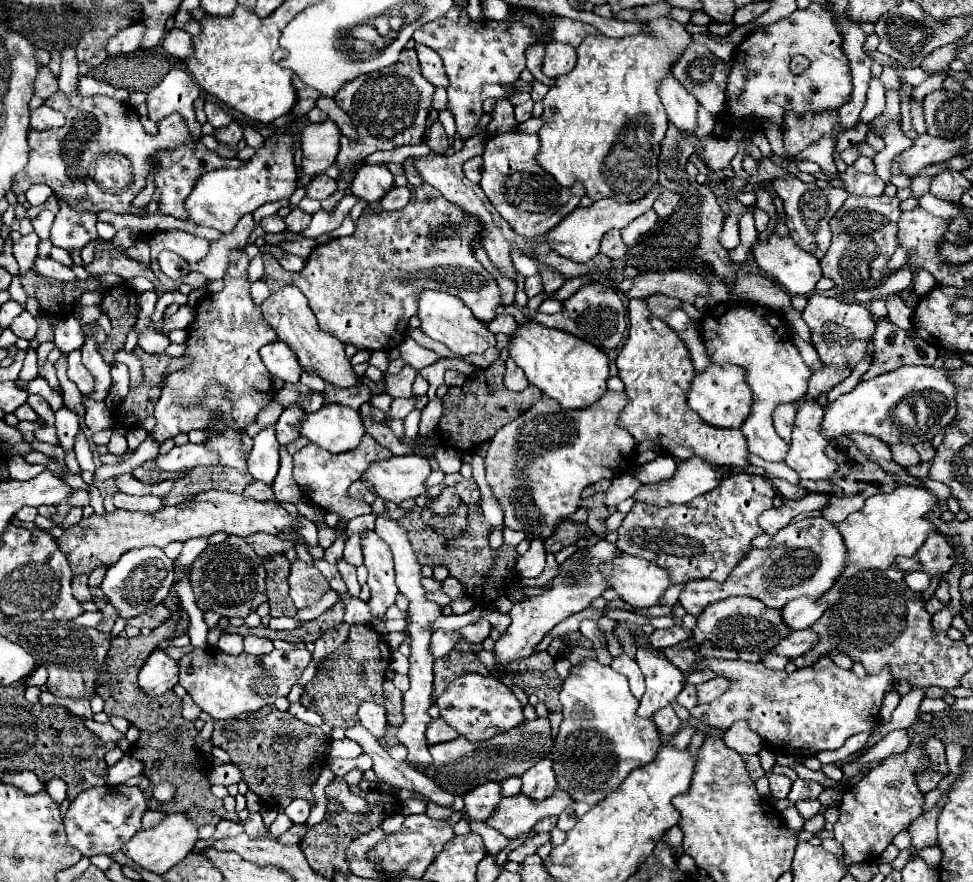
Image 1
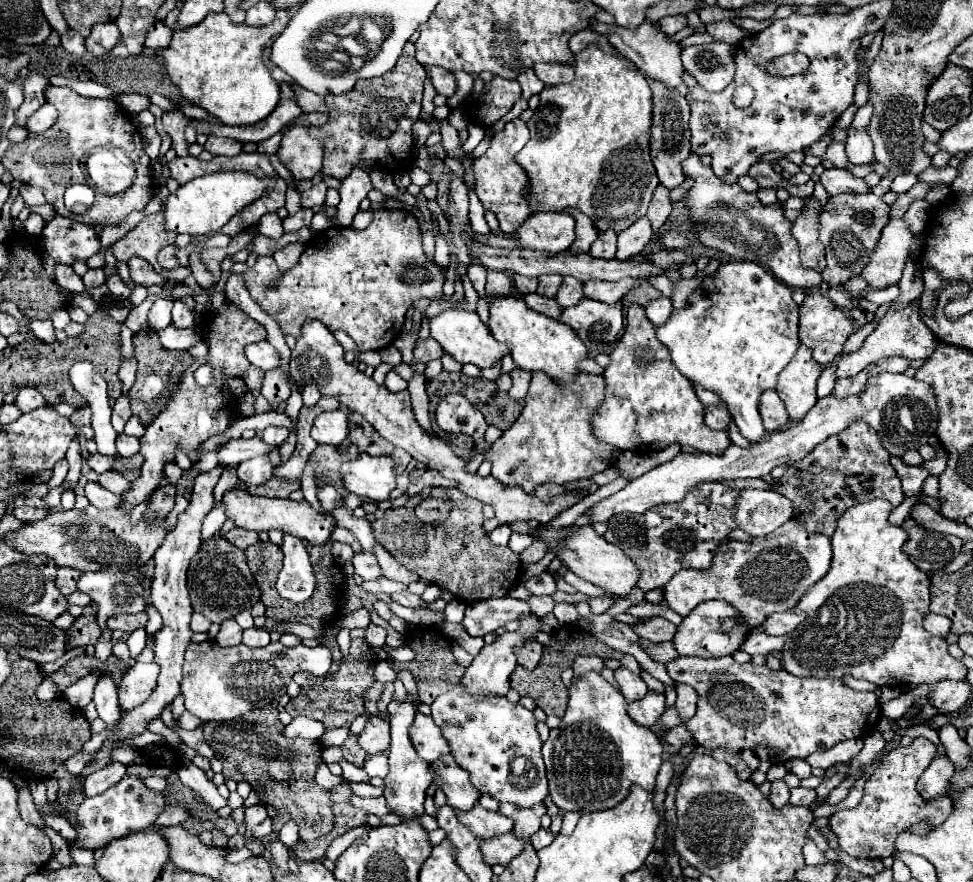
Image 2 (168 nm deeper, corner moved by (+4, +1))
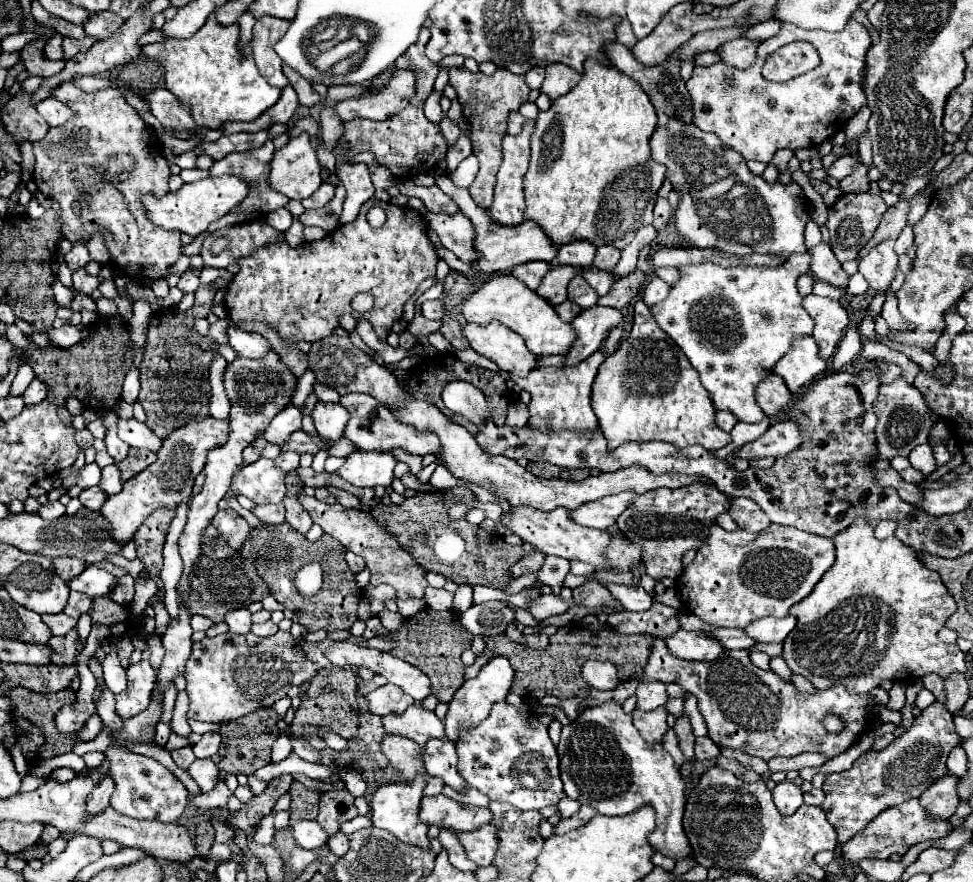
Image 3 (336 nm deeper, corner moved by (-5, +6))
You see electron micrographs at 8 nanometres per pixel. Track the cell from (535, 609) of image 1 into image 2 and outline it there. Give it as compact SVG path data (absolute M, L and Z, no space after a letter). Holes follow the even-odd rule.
M522 613L520 619L518 619L520 627L518 631L506 631L502 633L494 643L490 645L484 645L484 649L474 657L472 665L466 669L464 677L462 677L462 683L472 691L476 693L478 697L486 697L486 695L506 695L508 689L510 689L510 675L512 671L516 669L516 659L514 659L514 647L520 647L524 645L526 641L534 639L542 629L542 617L534 615L534 613Z

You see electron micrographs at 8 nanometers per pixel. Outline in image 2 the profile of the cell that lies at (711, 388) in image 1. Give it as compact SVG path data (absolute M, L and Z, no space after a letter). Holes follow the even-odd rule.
M720 401L718 405L706 407L706 409L704 409L704 423L706 423L710 429L728 429L728 425L730 425L728 405L726 405L724 401Z

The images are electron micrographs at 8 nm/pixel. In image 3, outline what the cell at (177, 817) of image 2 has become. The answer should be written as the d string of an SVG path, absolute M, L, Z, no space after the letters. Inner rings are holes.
M219 780L211 792L193 796L193 806L197 808L199 814L205 814L207 810L213 810L213 808L225 808L229 798L231 798L229 788L225 786L223 780Z

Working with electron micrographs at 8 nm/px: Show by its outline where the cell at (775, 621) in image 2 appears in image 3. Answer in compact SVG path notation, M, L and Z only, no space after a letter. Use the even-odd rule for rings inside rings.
M793 616L785 618L757 618L749 626L745 626L745 632L755 642L783 642L787 634L795 628L797 620Z

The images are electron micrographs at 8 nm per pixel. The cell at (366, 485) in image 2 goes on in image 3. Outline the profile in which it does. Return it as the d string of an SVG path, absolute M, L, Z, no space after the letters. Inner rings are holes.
M351 452L337 474L353 486L389 486L397 460L391 452Z

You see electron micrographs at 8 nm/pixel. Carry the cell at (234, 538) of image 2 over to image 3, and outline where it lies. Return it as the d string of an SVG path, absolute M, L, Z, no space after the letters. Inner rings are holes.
M219 510L211 522L213 526L217 526L219 534L227 540L229 546L233 546L235 550L241 548L243 540L249 534L249 524L245 522L245 518L241 518L235 510Z

